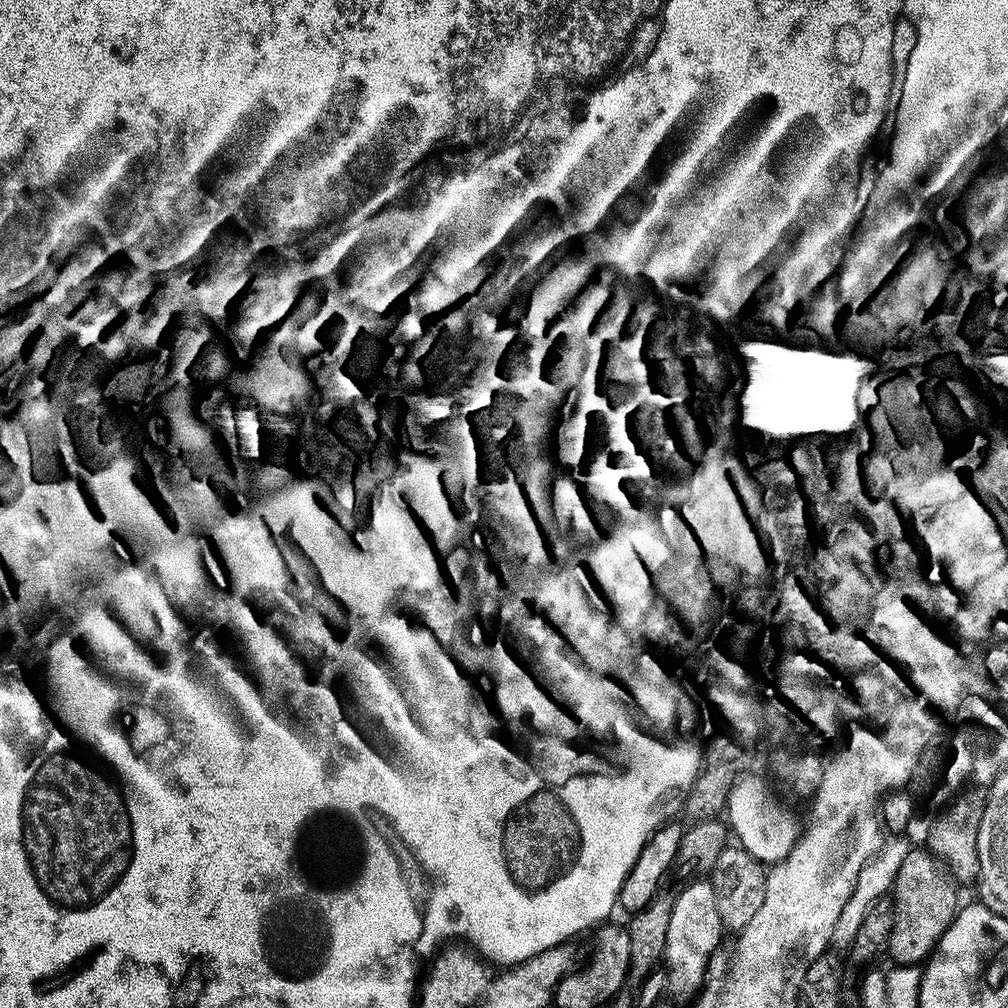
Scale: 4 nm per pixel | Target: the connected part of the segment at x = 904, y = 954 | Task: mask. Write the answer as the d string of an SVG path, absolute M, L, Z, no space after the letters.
M925 851L923 855L909 854L903 859L890 891L894 908L894 926L890 930L886 952L887 955L893 956L893 961L897 965L917 965L935 952L936 944L958 911L958 884L952 871L932 852Z

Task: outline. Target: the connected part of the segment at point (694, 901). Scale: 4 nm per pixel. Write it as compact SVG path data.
M711 879L692 880L684 889L676 892L662 957L668 989L673 995L692 994L706 981L708 964L712 954L719 949L724 931L725 926L718 918L718 905Z

